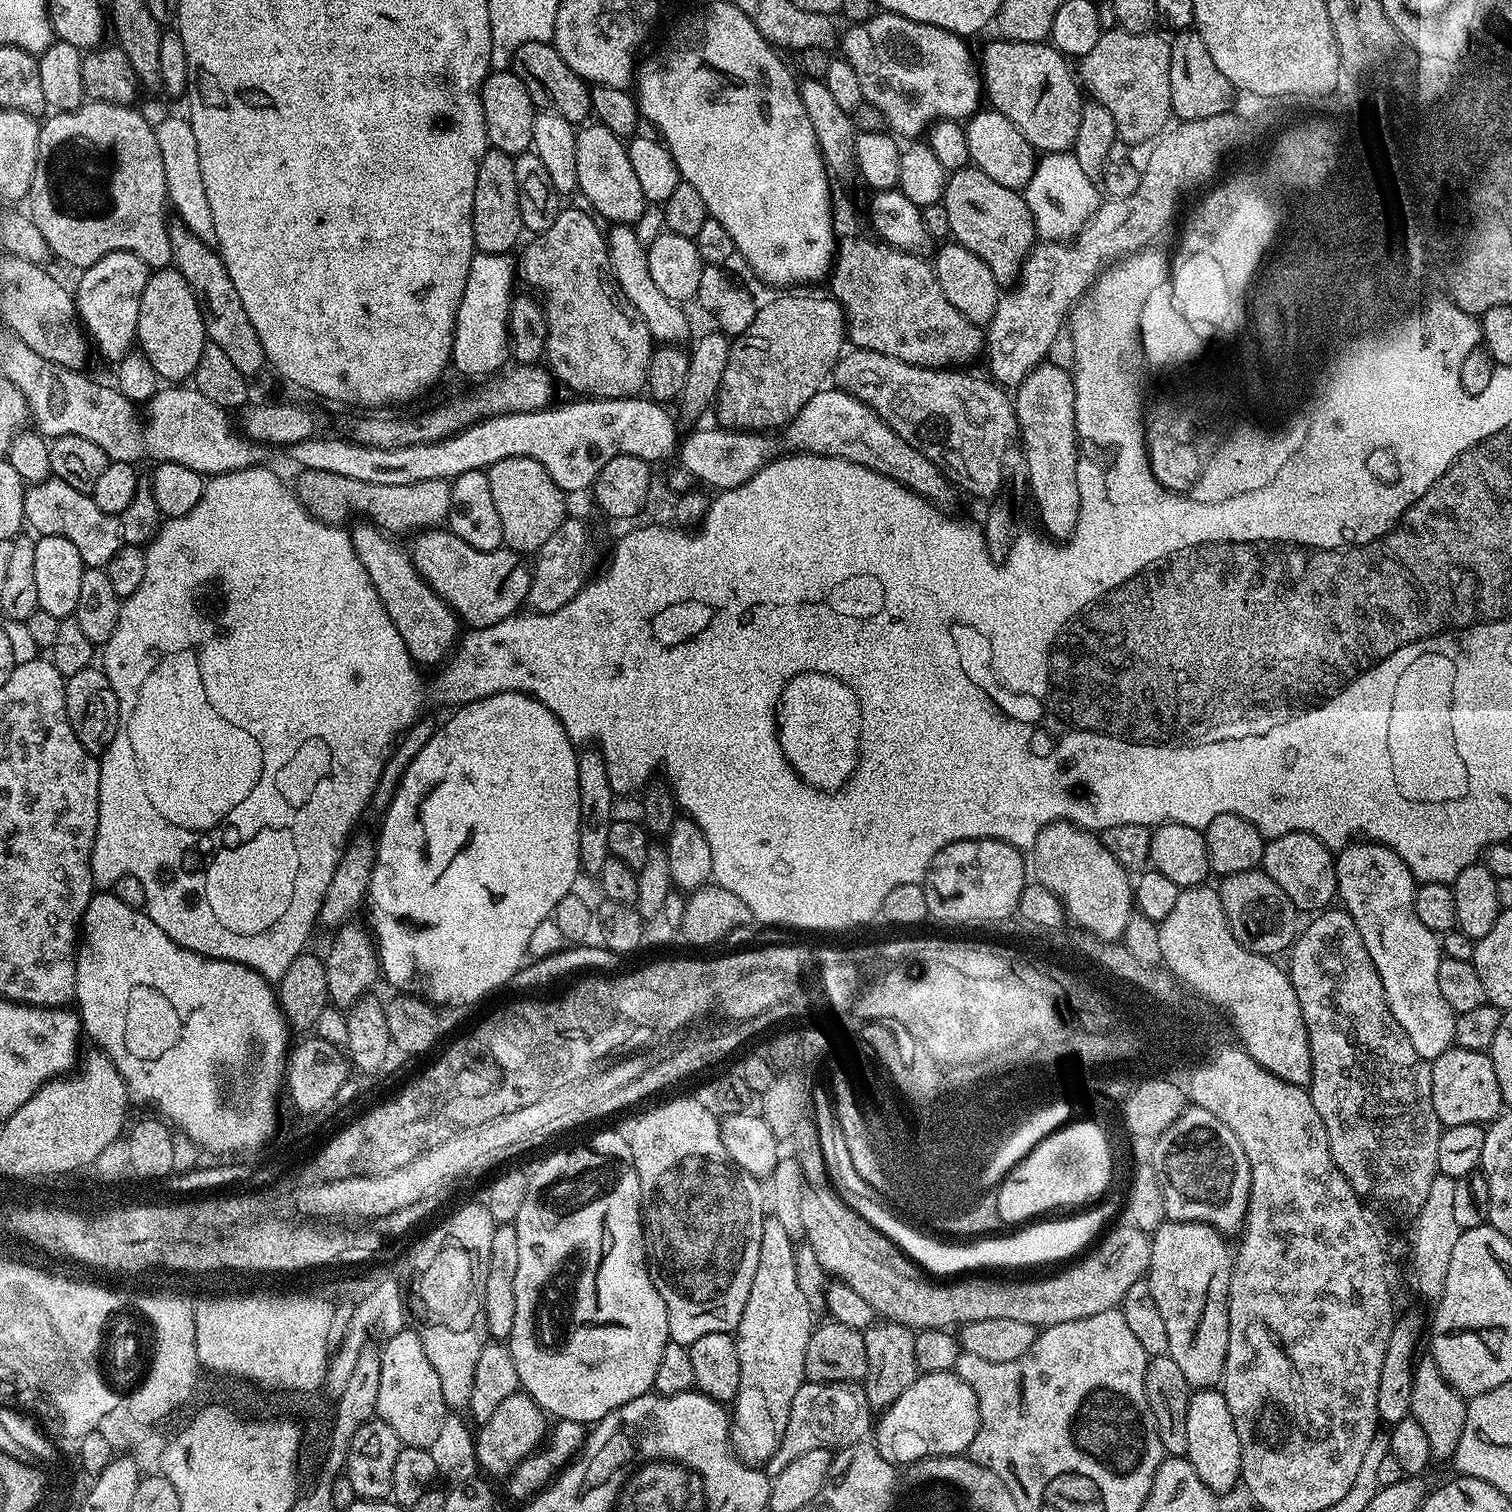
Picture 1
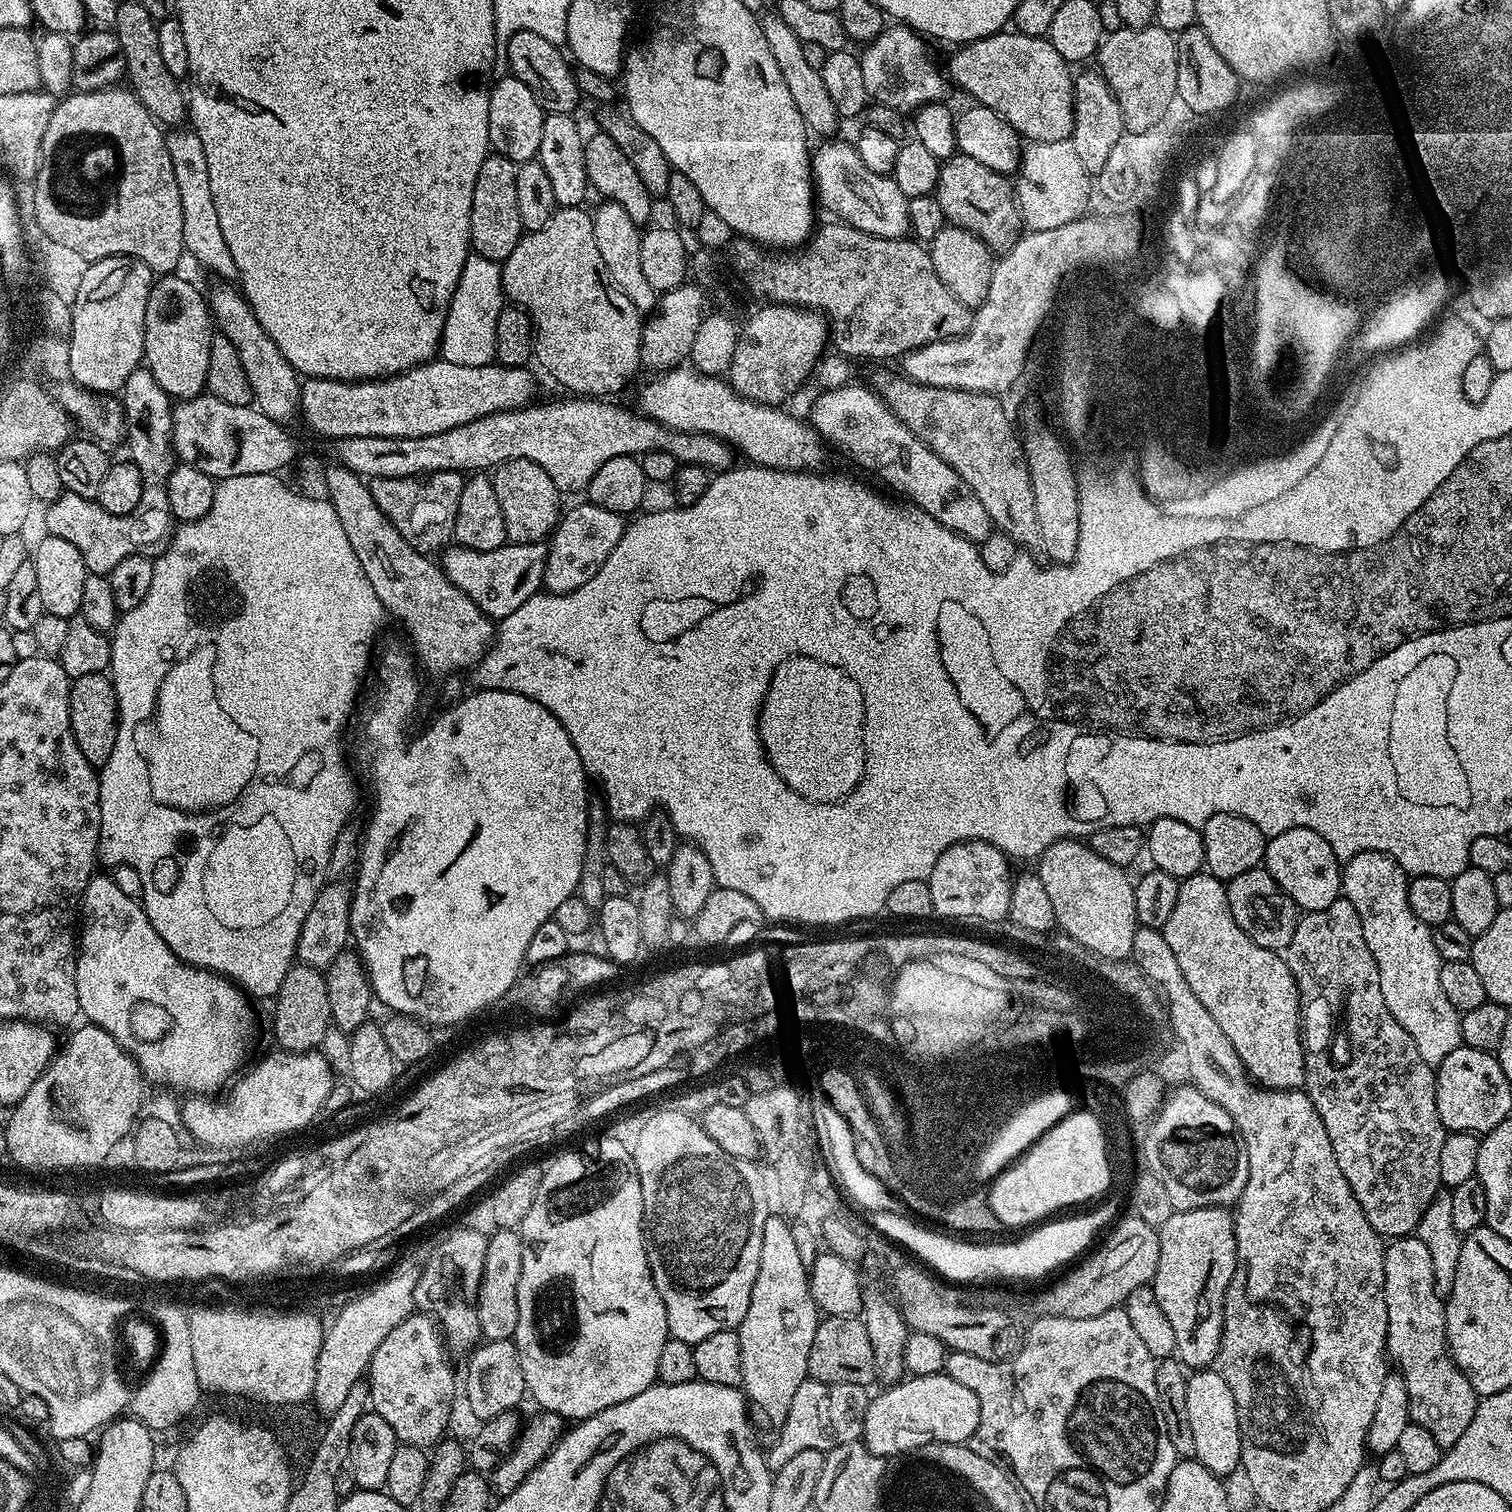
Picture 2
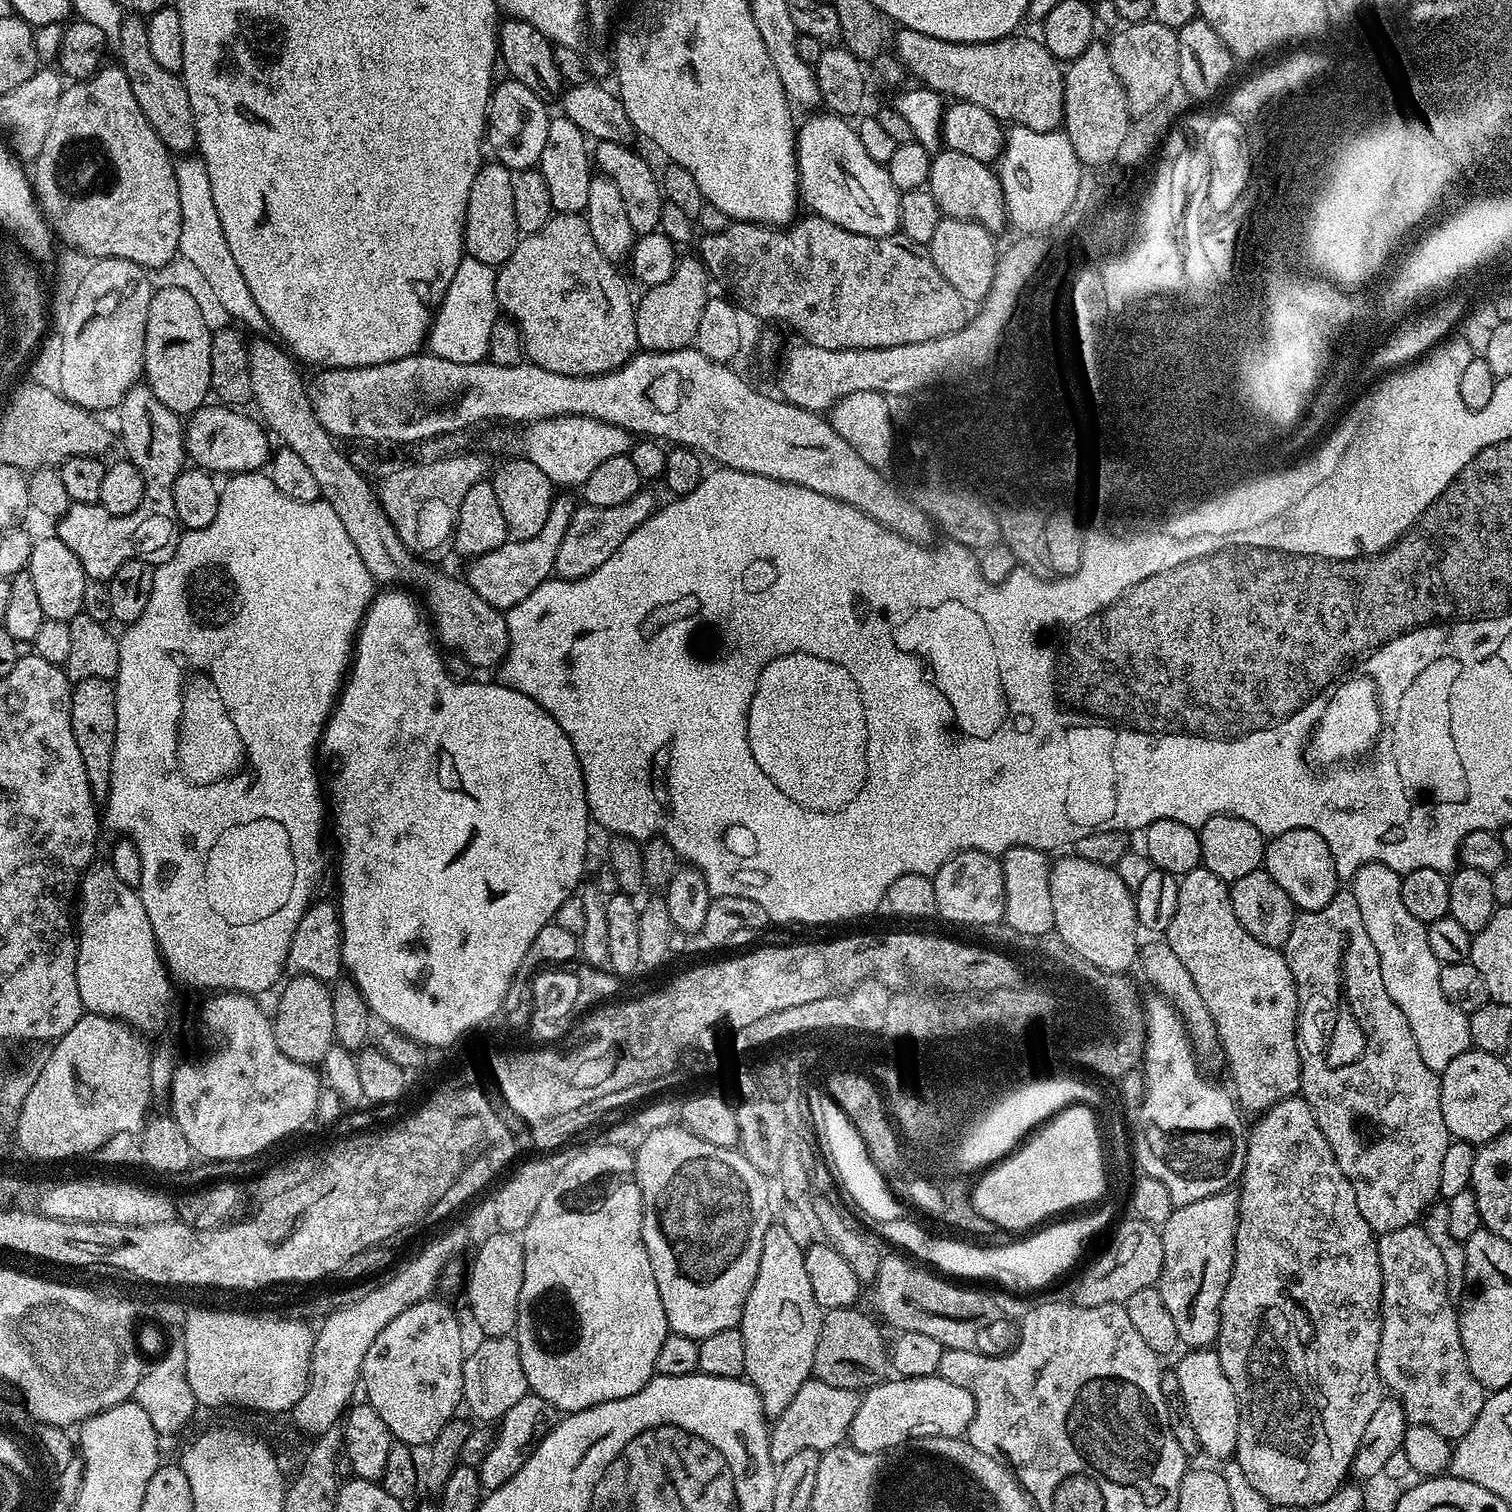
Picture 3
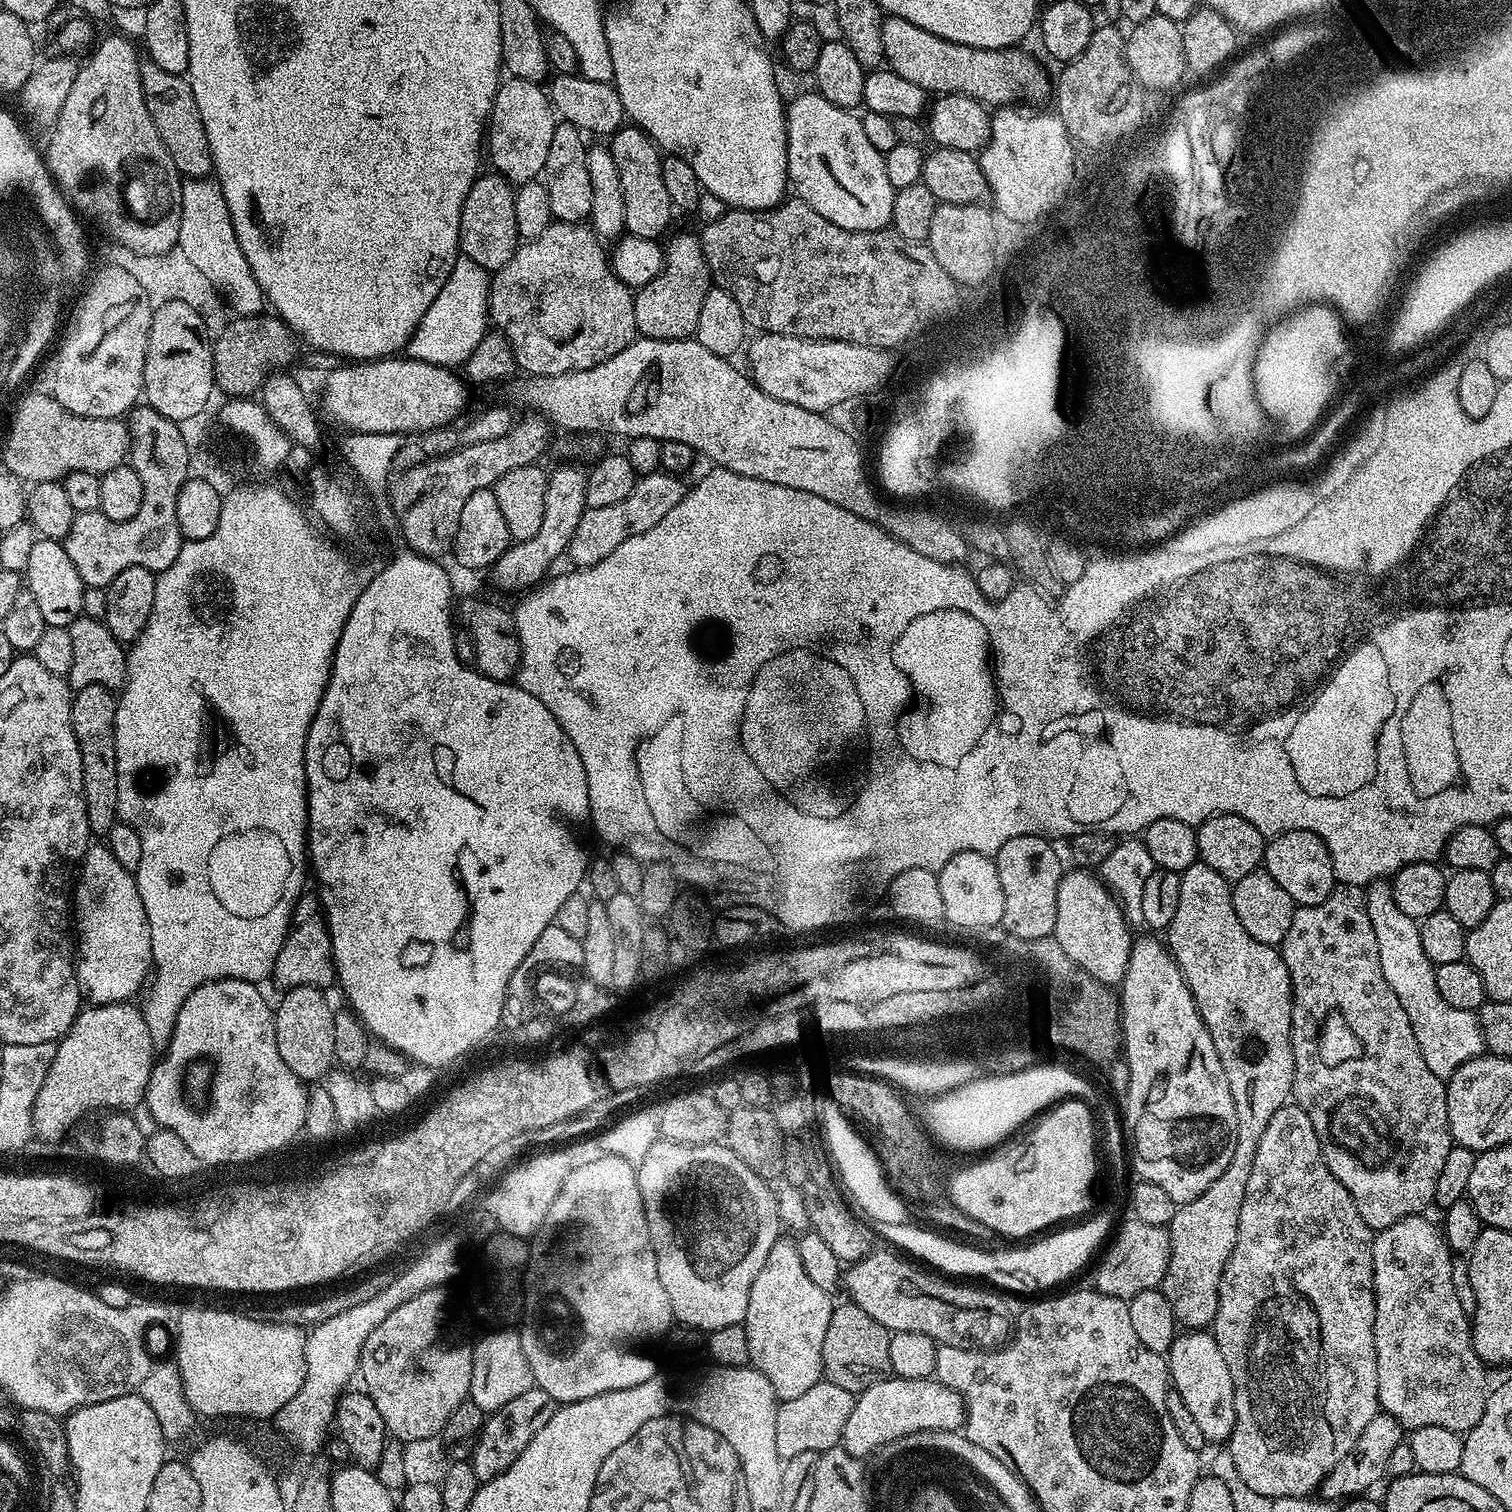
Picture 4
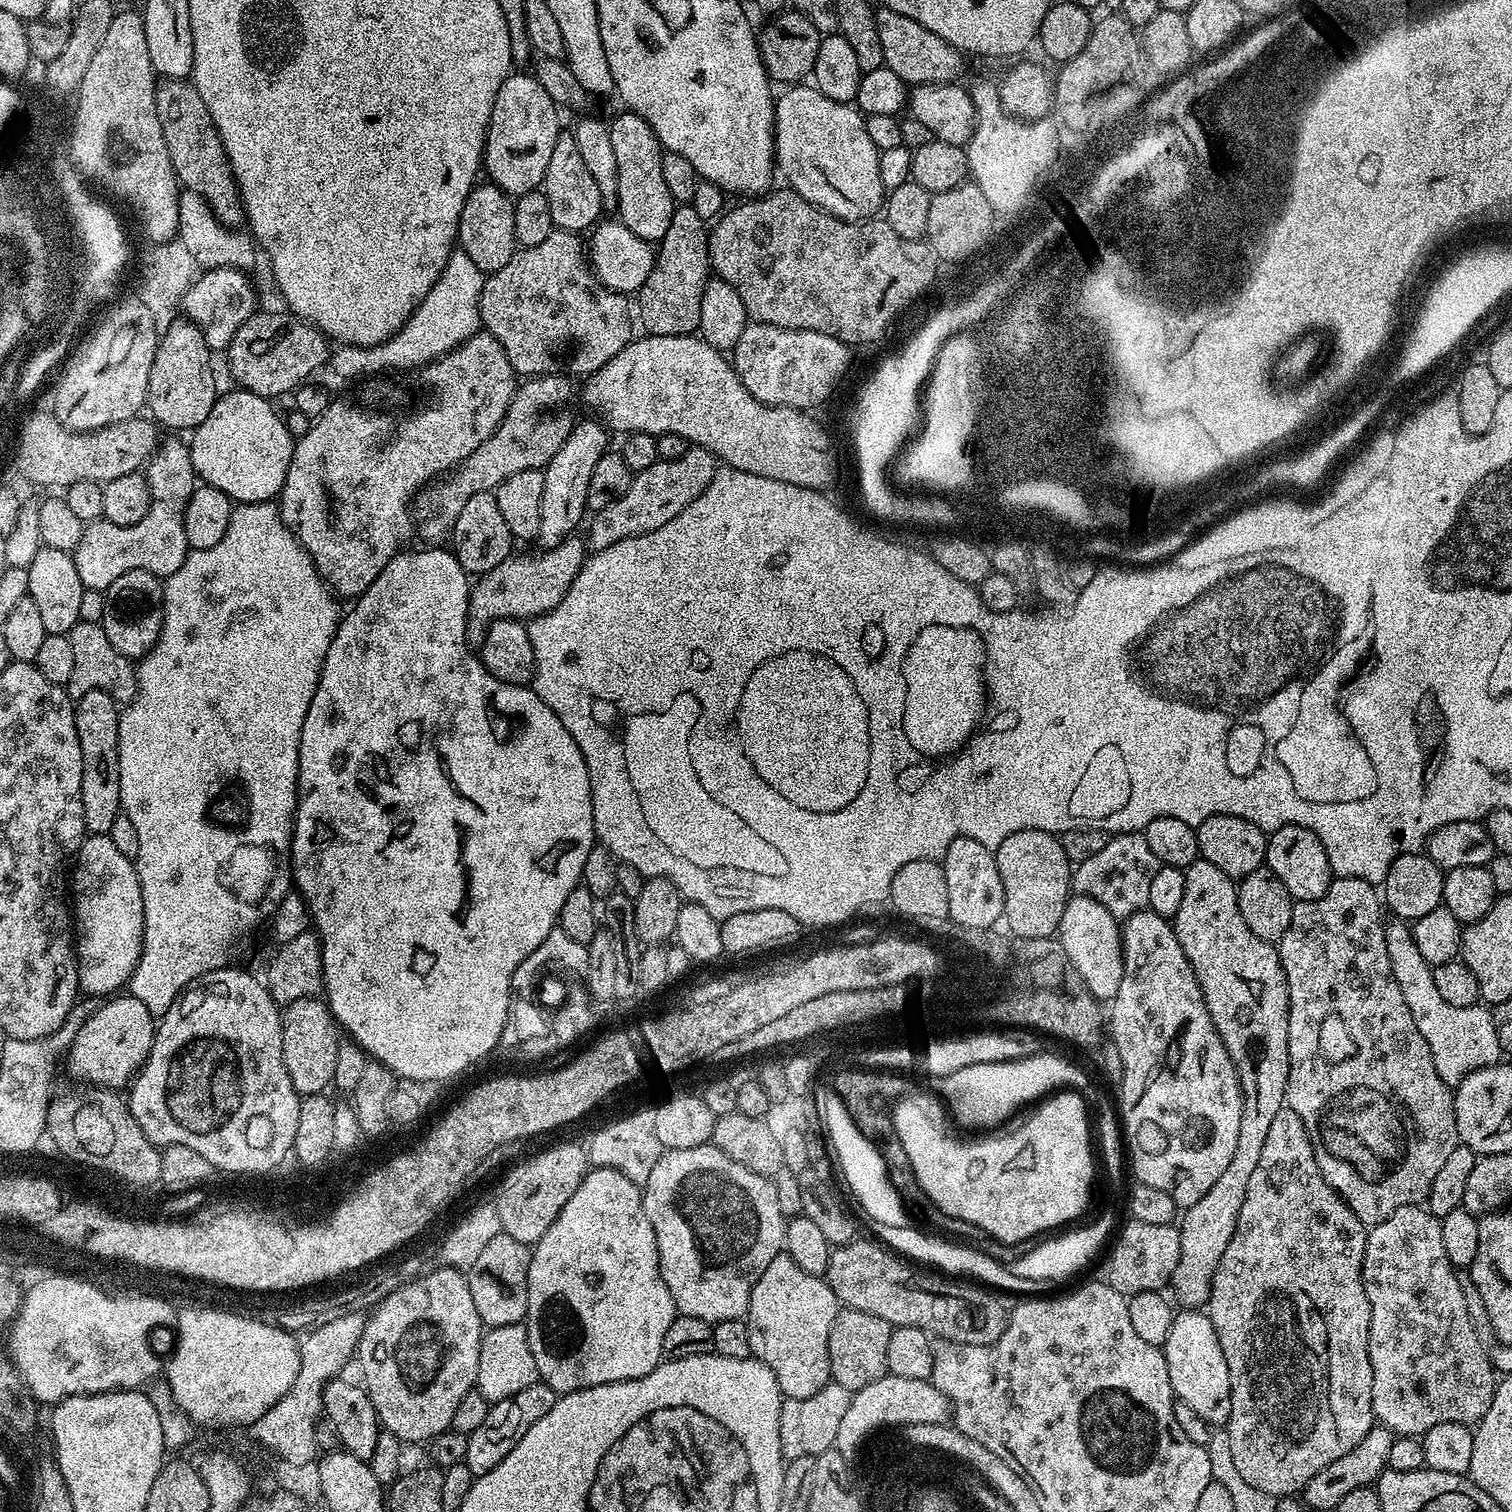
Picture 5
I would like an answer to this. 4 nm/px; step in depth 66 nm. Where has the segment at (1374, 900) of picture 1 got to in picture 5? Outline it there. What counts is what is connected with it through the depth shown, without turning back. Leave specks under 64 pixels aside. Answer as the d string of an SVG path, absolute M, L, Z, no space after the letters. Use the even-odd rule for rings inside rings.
M1389 923L1384 933L1386 954L1390 954L1390 970L1398 982L1398 990L1402 990L1402 998L1406 998L1406 1006L1410 1006L1418 1034L1422 1034L1422 1038L1426 1038L1426 1046L1430 1046L1430 1058L1434 1058L1434 1070L1438 1070L1438 1078L1455 1086L1462 1082L1462 1078L1466 1078L1466 1074L1501 1063L1502 1049L1491 1011L1480 1012L1479 1007L1455 1008L1450 1006L1450 1002L1444 1001L1434 986L1432 965L1422 958L1418 946L1414 946L1412 929L1407 923Z

